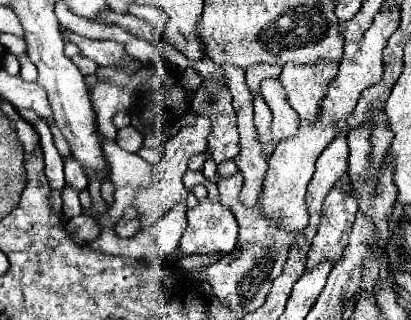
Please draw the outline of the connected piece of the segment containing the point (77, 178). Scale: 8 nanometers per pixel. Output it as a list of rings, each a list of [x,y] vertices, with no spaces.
[[[66,155],[64,157],[64,173],[66,173],[66,183],[68,185],[72,185],[78,191],[86,189],[86,185],[88,185],[86,173],[84,173],[80,161],[74,159],[74,155]]]

